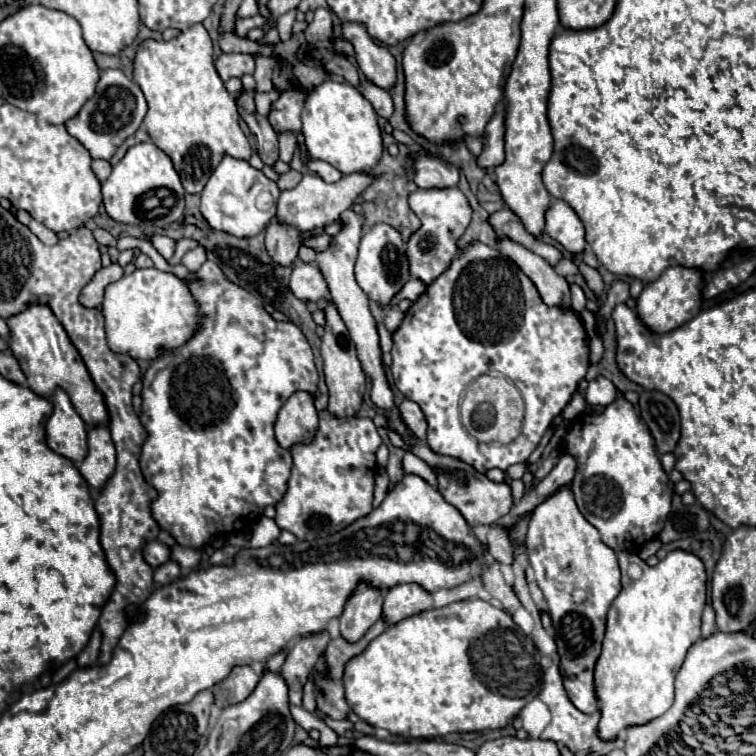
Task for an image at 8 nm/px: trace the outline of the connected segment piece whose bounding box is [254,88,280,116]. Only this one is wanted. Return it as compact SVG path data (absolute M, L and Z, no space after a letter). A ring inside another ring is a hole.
M273 88L270 92L258 92L254 95L254 101L258 113L262 113L262 116L267 116L269 113L270 103L280 97L280 91L276 91Z

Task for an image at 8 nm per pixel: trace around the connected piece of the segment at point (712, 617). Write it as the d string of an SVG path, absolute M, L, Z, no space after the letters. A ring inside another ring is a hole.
M706 605L704 607L704 615L702 615L702 635L704 637L710 637L716 629L716 613L714 613L714 607L712 605Z

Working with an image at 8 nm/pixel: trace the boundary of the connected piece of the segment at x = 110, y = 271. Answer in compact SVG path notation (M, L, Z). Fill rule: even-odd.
M110 263L108 267L102 267L92 279L90 283L82 289L80 293L80 303L84 307L98 307L102 303L104 297L104 289L112 283L118 281L124 275L124 269L118 263Z

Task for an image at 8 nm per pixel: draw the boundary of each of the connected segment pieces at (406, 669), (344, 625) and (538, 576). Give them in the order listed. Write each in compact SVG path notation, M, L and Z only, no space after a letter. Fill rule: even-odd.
M464 599L388 625L360 655L346 663L342 685L346 703L368 725L406 739L436 739L454 731L466 733L506 727L538 695L540 669L532 639L520 627L516 629L504 609L482 599Z
M358 581L340 615L340 633L348 641L358 641L382 615L384 593L366 581Z
M562 487L532 513L526 533L526 555L534 579L548 603L566 693L582 713L596 713L598 697L594 697L594 665L602 653L608 607L622 591L616 553L602 543L596 527L592 527L578 511L570 487ZM574 589L586 591L584 603L576 605L572 601Z

